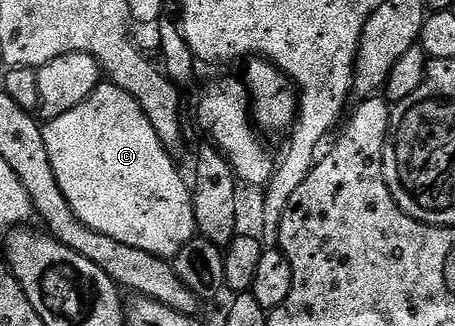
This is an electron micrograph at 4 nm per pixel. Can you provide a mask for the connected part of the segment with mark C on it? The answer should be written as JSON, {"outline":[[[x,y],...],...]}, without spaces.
{"outline":[[[102,83],[92,92],[90,99],[86,99],[86,103],[78,103],[78,107],[74,107],[74,111],[66,111],[66,115],[58,115],[58,119],[47,122],[43,126],[43,130],[46,151],[50,151],[50,163],[54,167],[58,187],[62,191],[62,195],[66,195],[66,203],[70,203],[74,215],[78,215],[78,219],[82,219],[82,223],[86,223],[86,227],[90,227],[102,235],[110,235],[110,239],[118,239],[118,243],[126,243],[126,247],[138,247],[138,251],[150,251],[150,255],[165,259],[175,258],[183,245],[197,236],[196,216],[192,206],[193,190],[190,188],[189,182],[187,185],[183,175],[176,170],[176,165],[172,162],[173,154],[164,146],[162,139],[158,139],[158,131],[154,131],[150,119],[146,119],[146,111],[142,111],[140,104],[129,93],[122,91],[114,84]]]}

